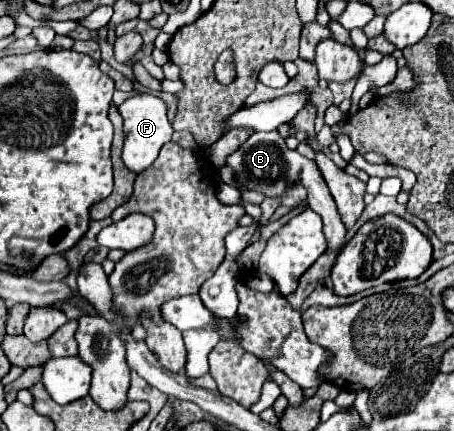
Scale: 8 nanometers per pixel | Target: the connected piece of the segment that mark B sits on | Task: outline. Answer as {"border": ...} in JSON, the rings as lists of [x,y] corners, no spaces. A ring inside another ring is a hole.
{"border":[[[256,131],[236,153],[228,157],[228,165],[234,167],[238,183],[248,191],[260,191],[266,193],[266,197],[278,197],[284,195],[292,185],[302,183],[308,189],[308,205],[322,217],[324,221],[324,235],[328,239],[328,249],[338,247],[344,241],[346,227],[338,215],[336,203],[326,187],[326,181],[322,179],[322,173],[318,165],[306,157],[302,157],[298,151],[292,151],[286,147],[286,141],[278,131],[260,133]]]}

